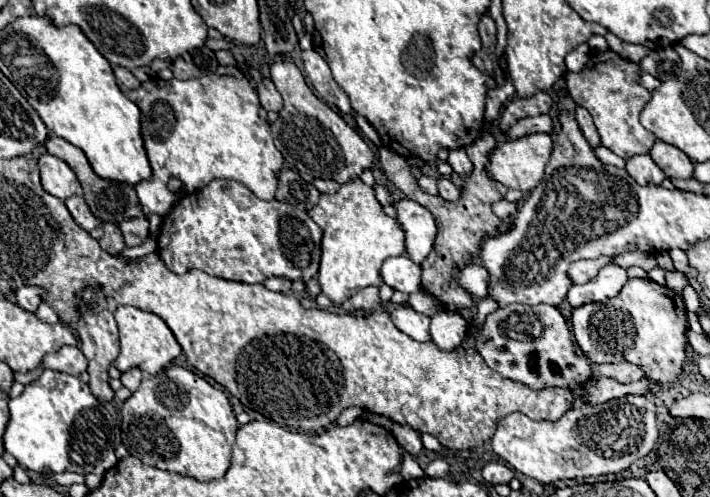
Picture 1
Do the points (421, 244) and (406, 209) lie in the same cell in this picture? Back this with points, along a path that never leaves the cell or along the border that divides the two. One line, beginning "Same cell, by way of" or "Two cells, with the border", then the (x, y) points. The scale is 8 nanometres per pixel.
Same cell, by way of (413, 227)

